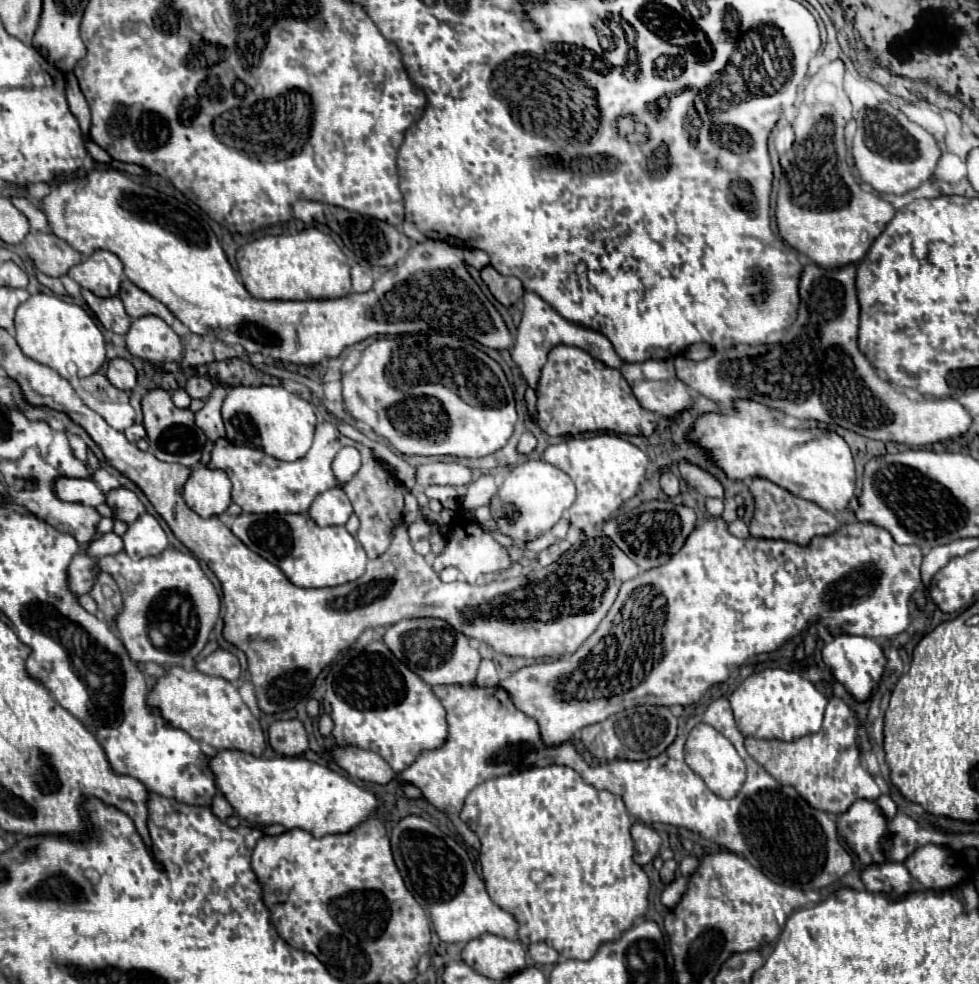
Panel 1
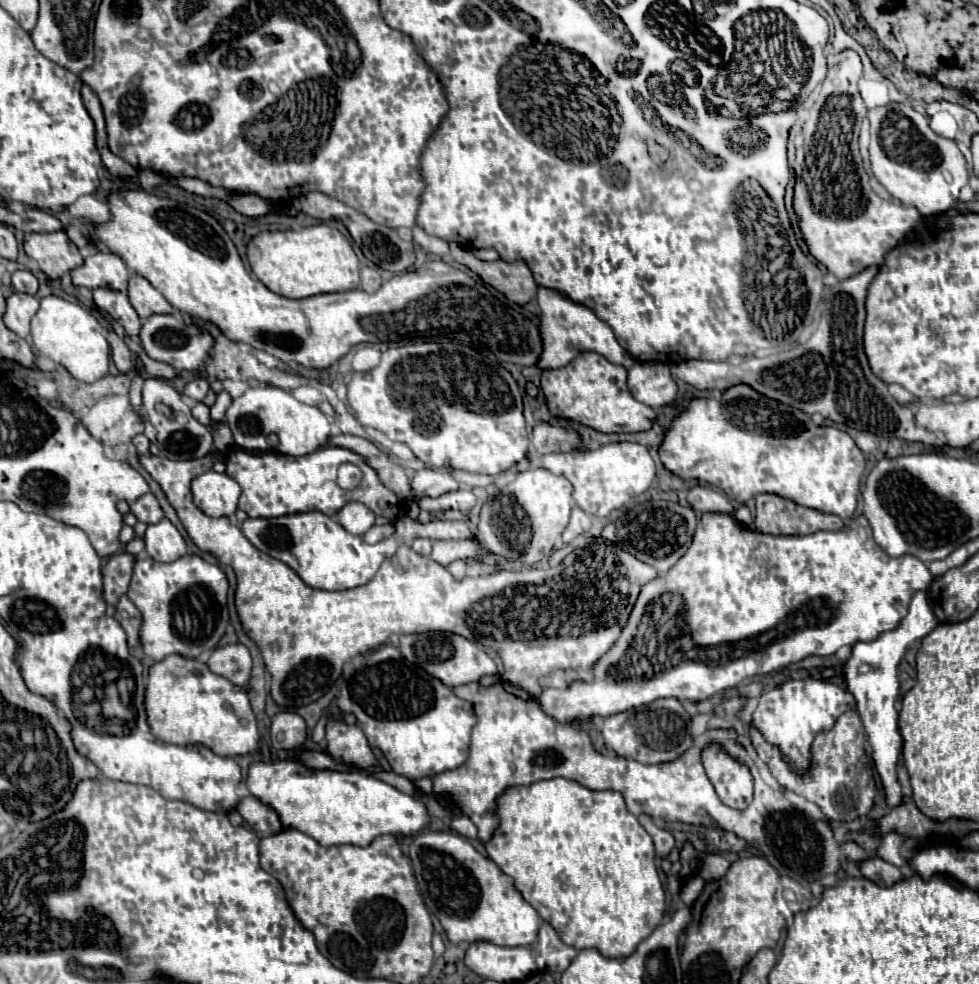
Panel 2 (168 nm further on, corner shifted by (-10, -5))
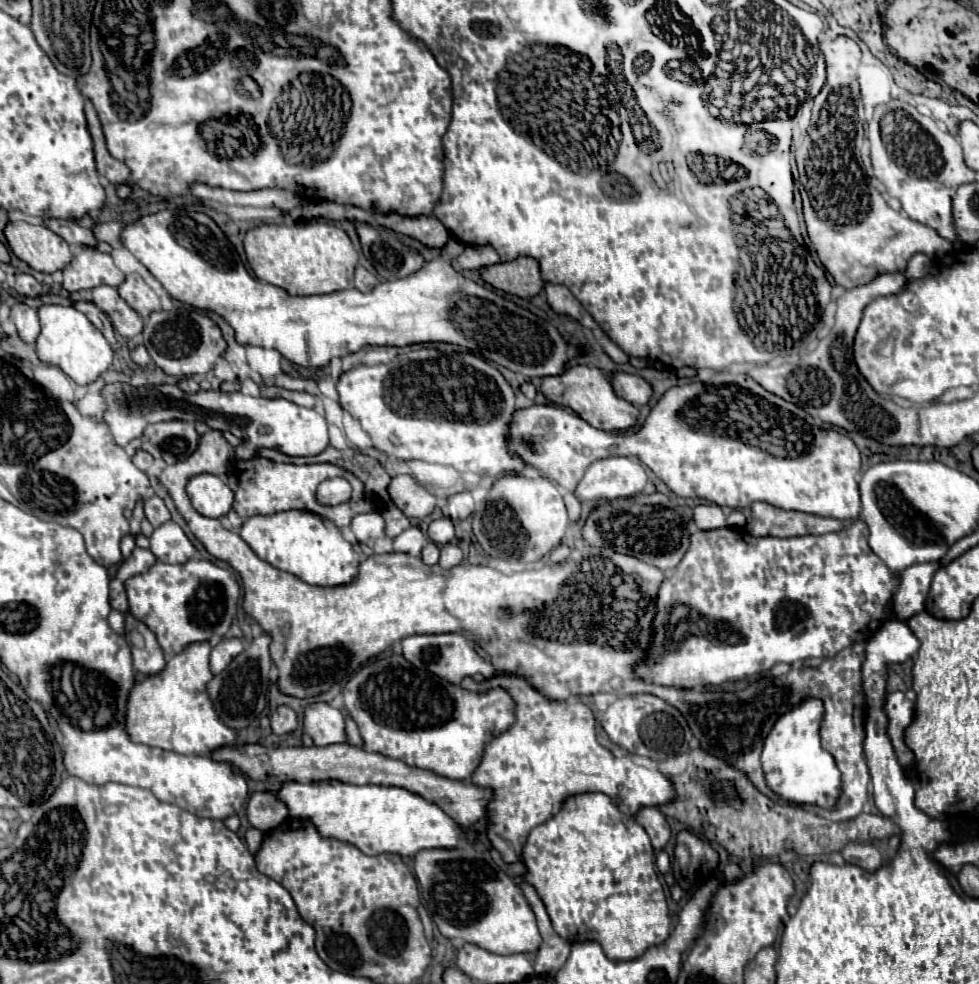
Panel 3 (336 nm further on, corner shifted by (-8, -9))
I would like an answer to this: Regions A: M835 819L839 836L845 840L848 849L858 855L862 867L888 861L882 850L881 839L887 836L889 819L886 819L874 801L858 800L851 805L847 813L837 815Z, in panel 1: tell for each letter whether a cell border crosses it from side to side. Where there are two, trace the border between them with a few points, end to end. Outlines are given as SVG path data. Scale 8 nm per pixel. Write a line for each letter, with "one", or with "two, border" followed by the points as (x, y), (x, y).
A: one

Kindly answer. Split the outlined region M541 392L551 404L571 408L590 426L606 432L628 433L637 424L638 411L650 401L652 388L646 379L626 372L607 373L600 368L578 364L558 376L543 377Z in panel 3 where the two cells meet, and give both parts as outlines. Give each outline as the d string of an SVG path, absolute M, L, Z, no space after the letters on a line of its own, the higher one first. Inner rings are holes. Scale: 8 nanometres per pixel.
M578 364L558 376L543 377L541 392L546 396L546 402L571 408L594 428L606 432L628 433L637 424L639 407L616 396L610 377L605 370Z
M612 372L610 382L616 396L630 402L633 406L644 407L650 401L652 388L646 379L637 374L626 372Z

